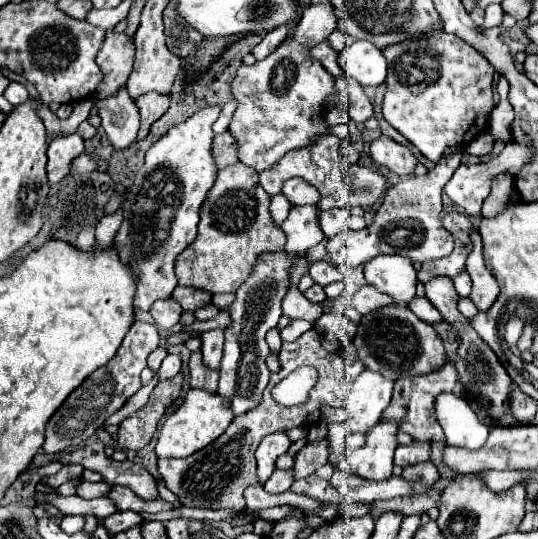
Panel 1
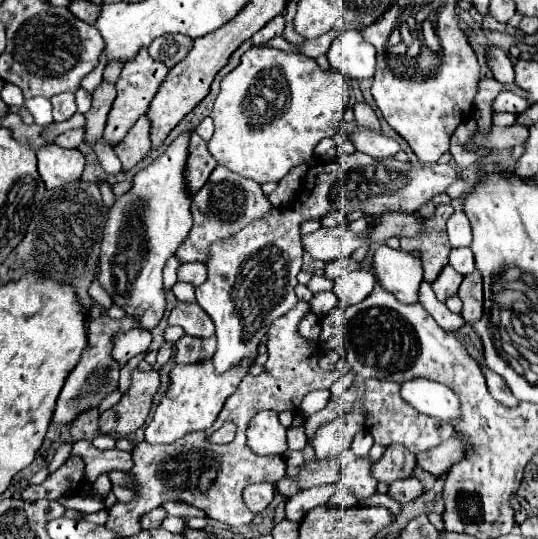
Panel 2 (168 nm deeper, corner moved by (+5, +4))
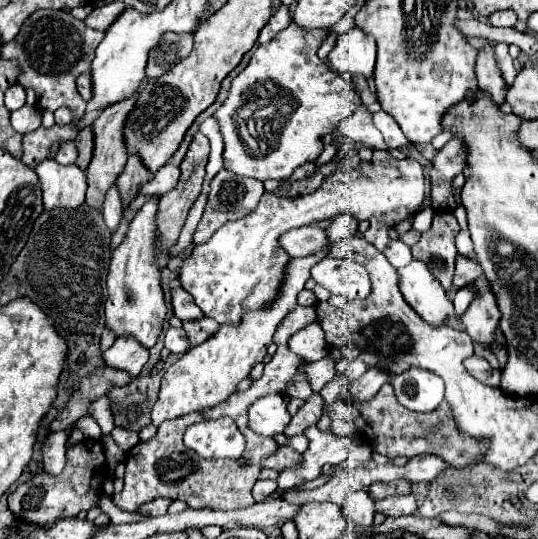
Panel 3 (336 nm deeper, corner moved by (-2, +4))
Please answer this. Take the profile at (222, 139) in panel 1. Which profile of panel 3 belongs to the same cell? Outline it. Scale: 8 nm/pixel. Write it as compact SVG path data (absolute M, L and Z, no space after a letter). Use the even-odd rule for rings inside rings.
M197 132L191 146L189 146L189 152L185 156L185 160L181 162L181 178L179 178L179 184L177 188L173 188L171 192L163 194L161 200L159 200L159 214L155 218L157 222L157 228L161 230L159 234L159 258L155 258L155 264L159 268L165 268L167 266L167 254L169 254L169 248L175 246L177 238L179 238L179 232L185 224L185 218L187 218L187 212L191 208L191 204L197 200L199 192L201 192L201 184L203 184L203 176L205 176L205 164L207 164L207 156L209 156L209 140Z

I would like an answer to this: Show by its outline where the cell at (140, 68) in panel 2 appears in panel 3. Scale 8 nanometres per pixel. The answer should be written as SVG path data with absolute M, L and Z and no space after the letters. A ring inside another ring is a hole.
M129 98L129 100L123 100L123 102L117 102L109 108L105 108L95 120L93 124L89 126L93 130L93 142L95 142L95 148L93 148L93 158L91 158L91 164L89 168L85 170L87 174L87 206L91 206L93 210L103 210L103 202L105 202L105 194L109 192L109 188L115 184L115 180L119 178L119 174L123 172L125 168L125 162L127 162L127 152L125 152L125 142L123 142L123 124L125 124L125 118L127 114L131 112L133 104L135 104L135 98Z

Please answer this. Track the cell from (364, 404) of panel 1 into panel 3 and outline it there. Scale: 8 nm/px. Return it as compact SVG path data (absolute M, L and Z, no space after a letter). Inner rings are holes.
M309 426L304 432L309 438L309 448L303 452L299 466L279 472L277 484L281 490L291 490L303 482L315 480L325 464L339 464L351 458L355 444L345 436L335 436L331 432L319 432L317 426Z

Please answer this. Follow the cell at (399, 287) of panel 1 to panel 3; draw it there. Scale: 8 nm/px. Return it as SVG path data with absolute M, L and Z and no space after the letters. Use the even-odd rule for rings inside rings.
M413 260L409 266L399 268L401 276L401 294L407 304L429 324L429 326L445 326L449 318L455 318L453 302L435 276L427 270L421 260Z

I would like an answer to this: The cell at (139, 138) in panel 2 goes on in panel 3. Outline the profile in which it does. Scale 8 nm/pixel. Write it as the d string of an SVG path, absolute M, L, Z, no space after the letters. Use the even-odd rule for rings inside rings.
M131 156L127 160L127 166L117 180L117 188L119 188L123 208L127 208L131 204L131 200L135 200L135 196L139 194L139 186L149 182L151 178L153 178L153 174L141 164L141 160L137 156Z

